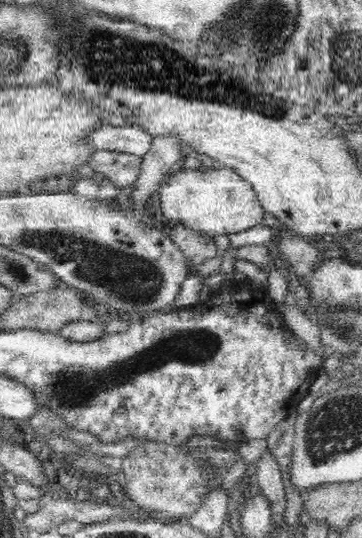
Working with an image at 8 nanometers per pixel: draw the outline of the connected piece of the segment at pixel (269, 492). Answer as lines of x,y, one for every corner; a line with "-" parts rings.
266,450
259,459
255,483
261,486
261,492
270,501
273,512
272,521
280,522
284,518
286,508
281,469
279,469
279,463
271,451

